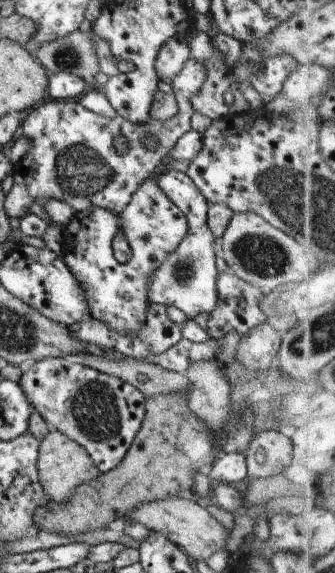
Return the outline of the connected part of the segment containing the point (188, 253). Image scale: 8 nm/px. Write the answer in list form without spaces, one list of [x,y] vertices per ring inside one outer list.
[[[166,169],[158,176],[157,184],[162,193],[186,216],[188,231],[178,249],[166,256],[161,266],[152,272],[148,282],[149,301],[152,304],[177,307],[188,320],[192,320],[200,314],[212,313],[219,302],[215,237],[207,224],[207,199],[187,173]]]

